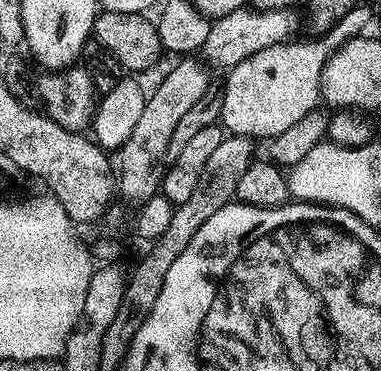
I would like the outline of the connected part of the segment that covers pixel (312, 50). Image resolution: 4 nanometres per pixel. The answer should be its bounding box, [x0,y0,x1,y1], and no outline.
[220,35,337,139]

